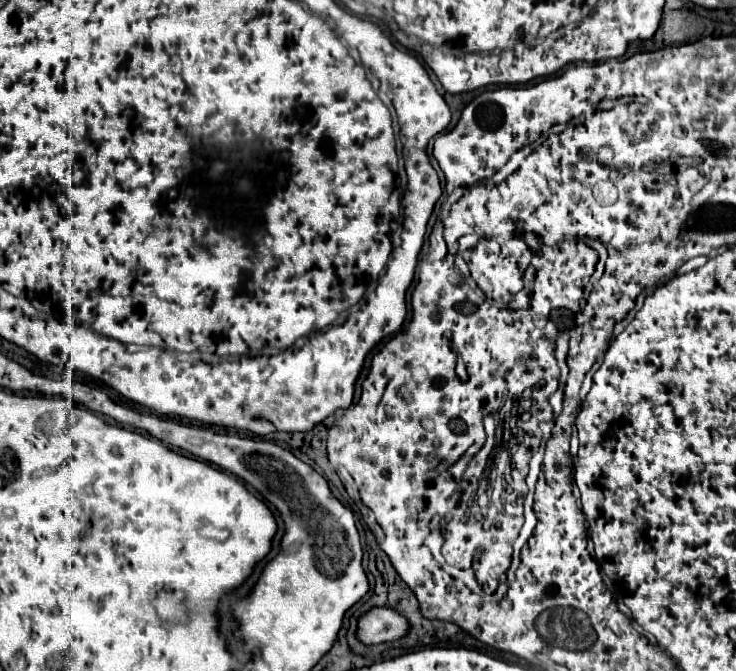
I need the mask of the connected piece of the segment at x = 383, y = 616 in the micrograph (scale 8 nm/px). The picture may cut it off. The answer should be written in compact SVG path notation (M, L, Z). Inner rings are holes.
M373 609L359 619L359 639L367 645L385 643L403 637L407 631L407 621L391 609Z

